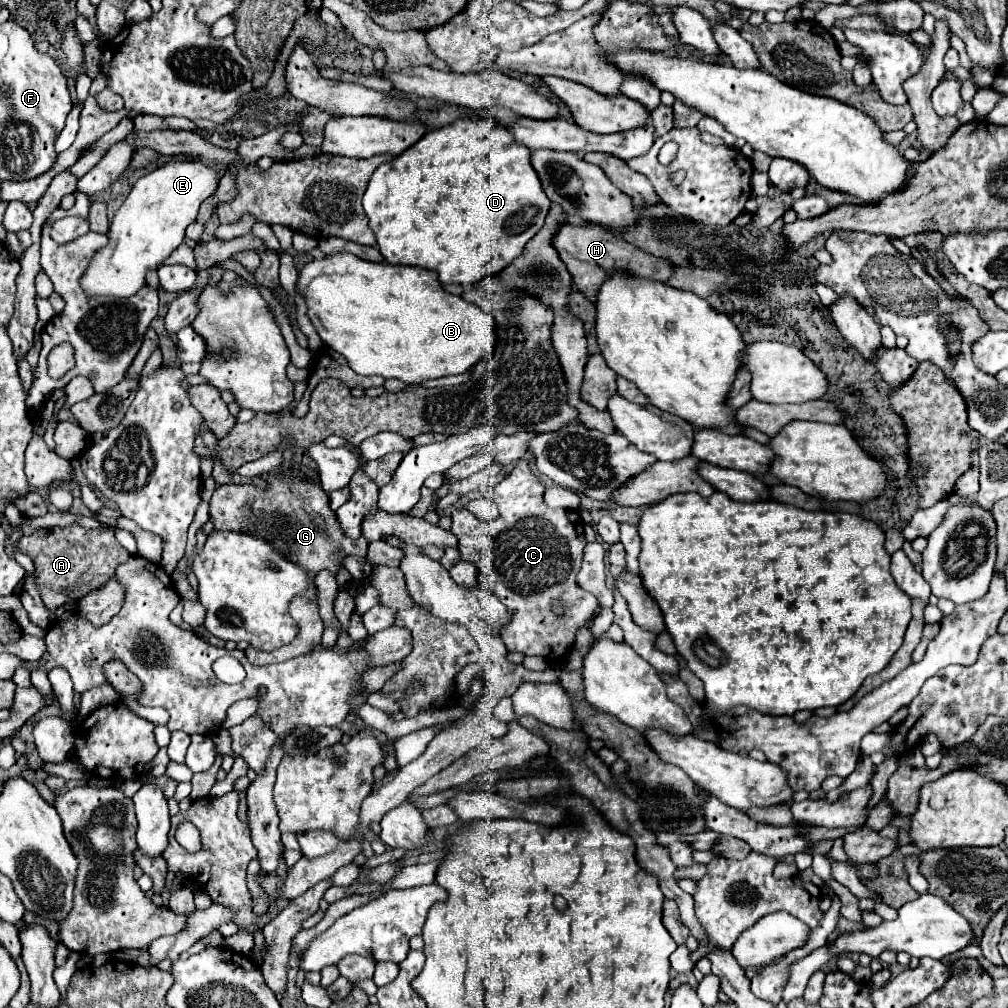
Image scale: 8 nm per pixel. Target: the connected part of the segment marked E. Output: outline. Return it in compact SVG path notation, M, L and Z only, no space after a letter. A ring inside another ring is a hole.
M172 160L138 178L128 198L114 214L106 234L108 244L94 254L80 278L84 294L116 298L134 296L146 286L146 274L158 270L184 242L184 230L196 220L200 204L214 194L216 186L216 166L200 160Z

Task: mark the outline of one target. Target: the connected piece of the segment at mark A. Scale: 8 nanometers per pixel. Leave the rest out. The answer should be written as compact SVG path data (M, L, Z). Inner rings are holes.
M72 524L66 528L46 528L34 532L32 536L22 536L18 540L18 550L34 560L38 588L45 607L52 614L60 606L64 606L68 598L64 594L64 588L70 588L70 596L78 600L86 592L100 588L102 582L112 578L116 568L130 558L130 552L116 542L112 530L88 530L80 524Z

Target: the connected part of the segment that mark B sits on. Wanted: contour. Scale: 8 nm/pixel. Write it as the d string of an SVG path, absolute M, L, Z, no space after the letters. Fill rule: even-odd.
M344 250L306 262L298 272L296 286L306 300L308 318L322 342L342 354L350 368L362 376L398 378L406 384L420 384L428 378L462 374L484 358L494 342L494 318L476 304L446 292L434 270L402 264L392 266L386 262L372 264Z

